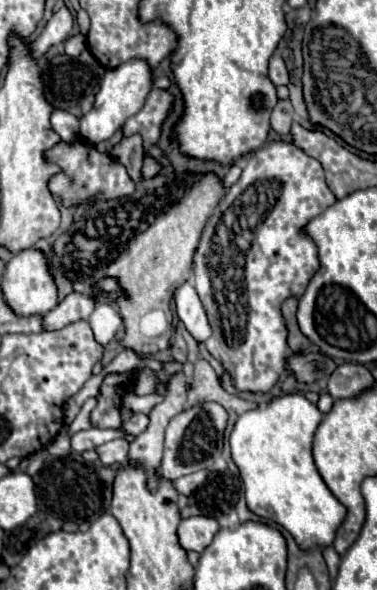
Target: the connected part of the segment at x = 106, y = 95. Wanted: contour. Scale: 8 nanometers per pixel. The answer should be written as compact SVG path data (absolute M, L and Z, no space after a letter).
M131 60L115 70L107 70L101 90L95 96L95 104L89 114L81 118L81 136L91 142L101 142L111 138L127 118L137 114L151 90L151 68L145 60Z

